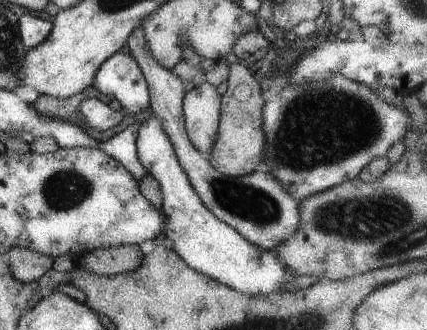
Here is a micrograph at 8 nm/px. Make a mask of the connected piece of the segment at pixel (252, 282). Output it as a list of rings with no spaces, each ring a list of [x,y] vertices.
[[[152,115],[140,123],[136,133],[136,157],[147,174],[155,178],[162,193],[160,207],[166,219],[164,236],[173,241],[173,249],[186,266],[207,277],[246,294],[282,292],[285,281],[297,275],[287,272],[271,250],[249,243],[227,222],[217,219],[191,187],[184,169],[179,167],[173,146],[163,131],[159,119]]]

